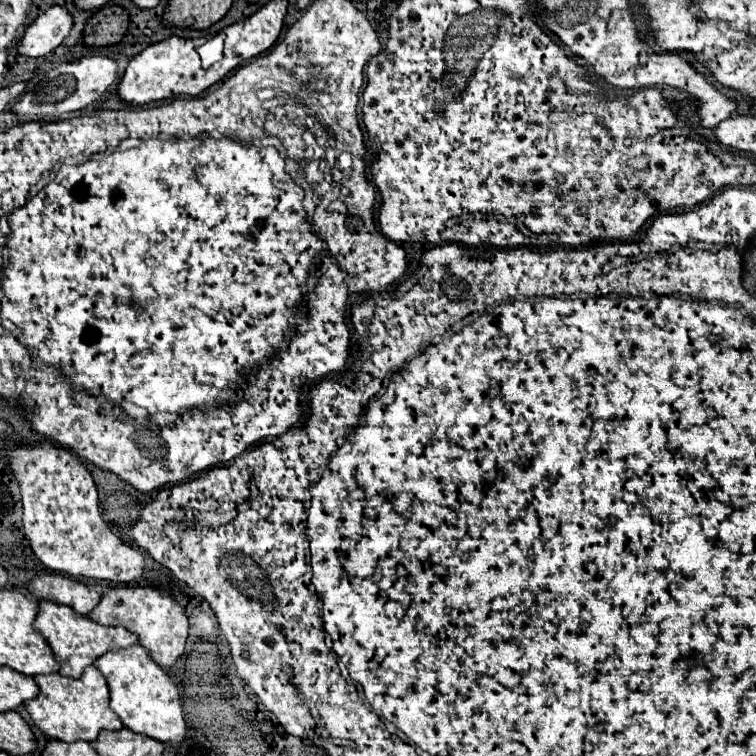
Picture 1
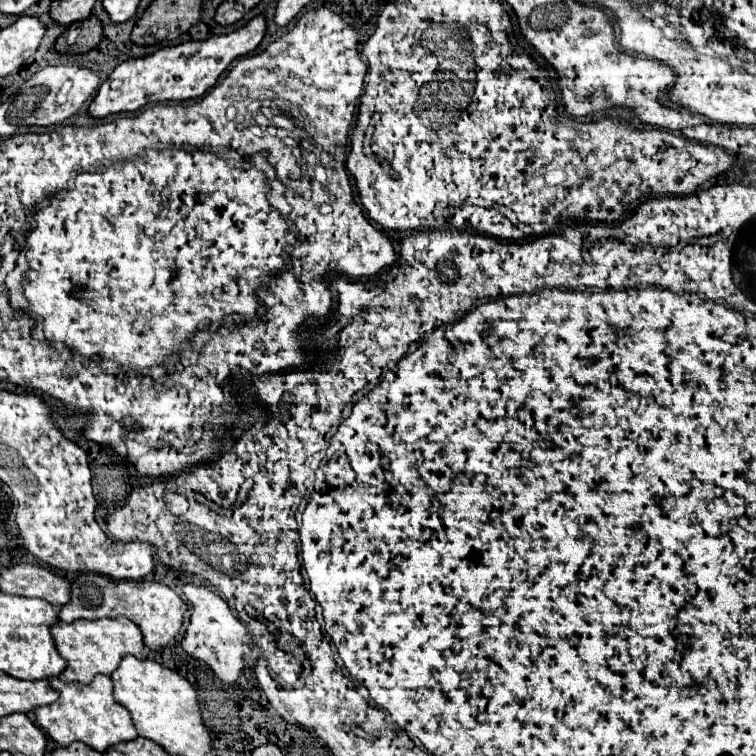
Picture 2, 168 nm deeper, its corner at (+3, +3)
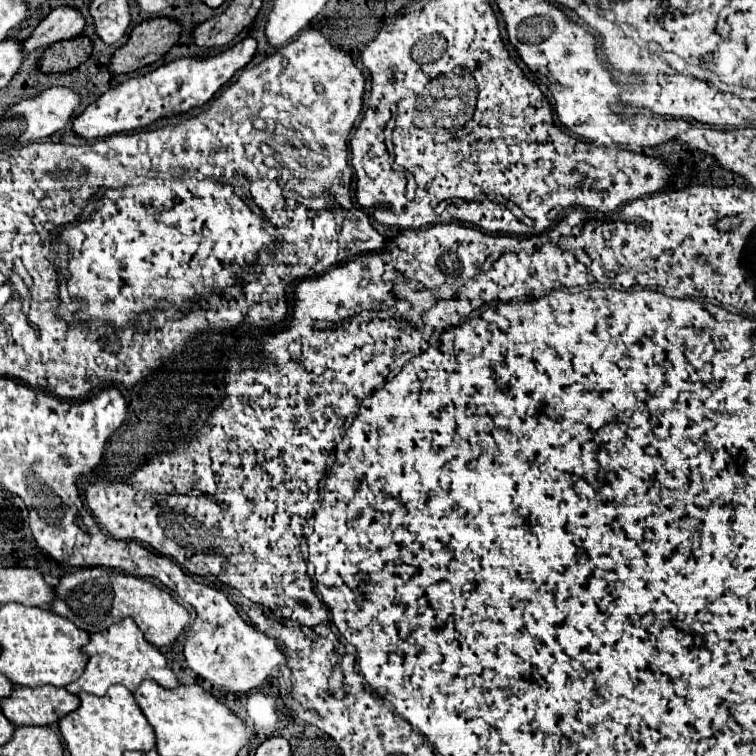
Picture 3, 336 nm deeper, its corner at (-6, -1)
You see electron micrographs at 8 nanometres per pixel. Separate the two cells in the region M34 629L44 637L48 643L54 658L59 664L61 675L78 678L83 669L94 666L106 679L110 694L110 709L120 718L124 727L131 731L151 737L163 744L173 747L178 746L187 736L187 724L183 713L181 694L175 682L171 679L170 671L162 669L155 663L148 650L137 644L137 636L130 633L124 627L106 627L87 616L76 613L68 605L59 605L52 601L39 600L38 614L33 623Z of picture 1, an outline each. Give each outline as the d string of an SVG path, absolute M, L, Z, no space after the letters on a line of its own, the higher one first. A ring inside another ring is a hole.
M39 600L38 614L33 623L34 629L44 637L48 643L54 658L59 664L61 675L78 678L81 677L83 669L93 666L95 659L104 653L115 649L131 647L137 644L137 636L130 633L124 627L106 627L87 616L76 613L68 605L59 605L52 601Z
M136 644L131 647L108 651L108 653L104 653L104 655L95 659L93 666L104 675L109 687L110 709L120 718L124 727L173 747L178 746L178 744L185 740L187 724L183 713L181 694L177 685L171 679L170 671L159 667L153 661L148 650Z

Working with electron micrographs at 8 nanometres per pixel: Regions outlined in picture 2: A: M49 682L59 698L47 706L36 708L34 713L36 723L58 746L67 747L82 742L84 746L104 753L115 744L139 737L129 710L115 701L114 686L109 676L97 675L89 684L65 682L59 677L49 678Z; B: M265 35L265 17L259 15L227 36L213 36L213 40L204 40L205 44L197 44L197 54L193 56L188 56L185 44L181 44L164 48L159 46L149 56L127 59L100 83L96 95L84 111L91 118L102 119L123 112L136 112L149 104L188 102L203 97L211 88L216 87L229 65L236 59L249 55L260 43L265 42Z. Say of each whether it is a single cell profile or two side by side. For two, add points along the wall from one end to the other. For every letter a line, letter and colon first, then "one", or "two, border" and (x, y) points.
A: one
B: one

